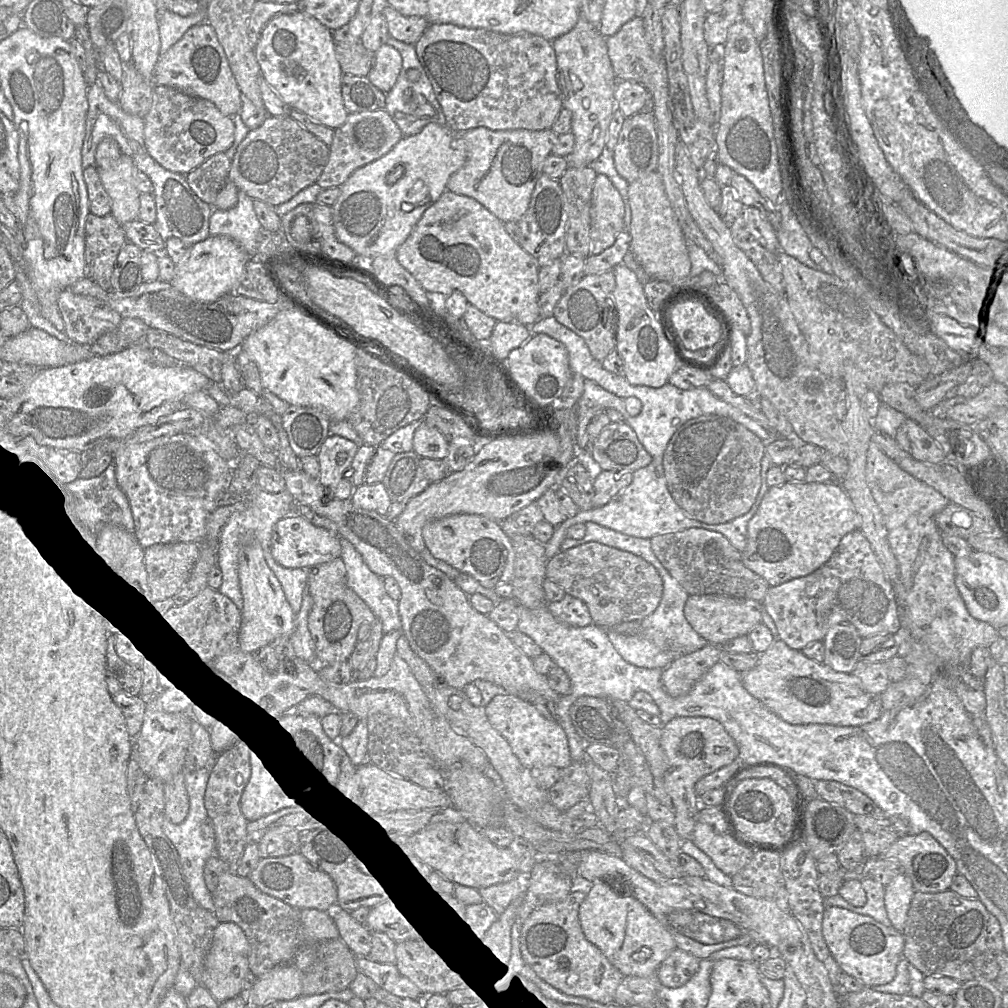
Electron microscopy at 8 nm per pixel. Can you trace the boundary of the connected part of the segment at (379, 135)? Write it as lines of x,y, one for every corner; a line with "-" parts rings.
385,109
350,113
346,122
334,130
328,162
316,182
322,189
340,187
355,170
384,156
402,138
401,130

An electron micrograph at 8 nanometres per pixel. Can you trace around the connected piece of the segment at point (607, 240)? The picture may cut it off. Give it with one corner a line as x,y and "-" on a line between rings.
597,174
591,198
591,255
611,247
624,227
624,203
619,191
603,174

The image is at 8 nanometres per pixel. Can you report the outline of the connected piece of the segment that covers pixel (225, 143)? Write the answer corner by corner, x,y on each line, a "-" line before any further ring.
155,85
151,108
144,117
147,152
165,169
187,175
211,156
225,152
233,143
235,124
209,100
174,87

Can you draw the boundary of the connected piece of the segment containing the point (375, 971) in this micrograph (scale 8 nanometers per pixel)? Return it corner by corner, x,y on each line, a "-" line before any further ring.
357,957
359,971
370,977
380,988
401,998
423,1000
422,991
402,975
395,964
381,964
367,957

